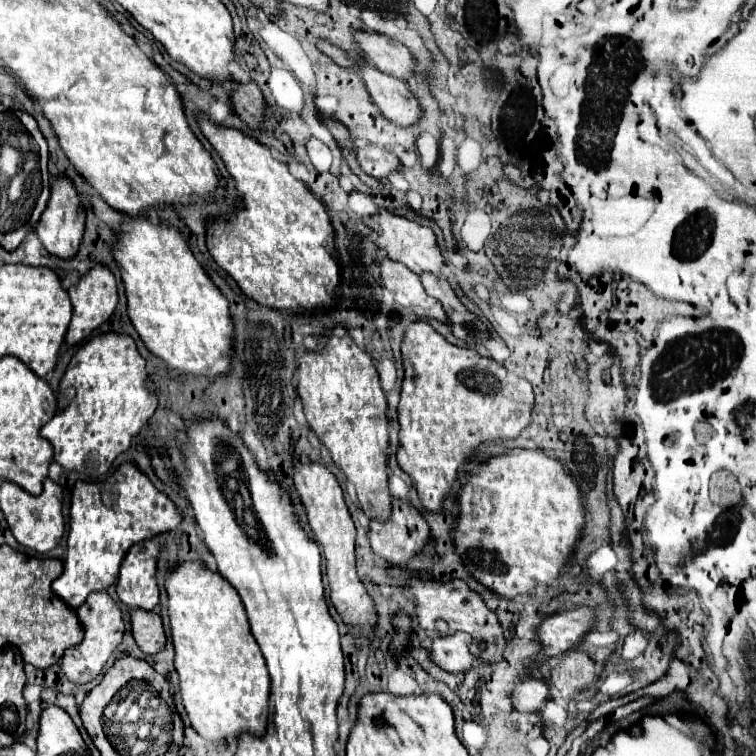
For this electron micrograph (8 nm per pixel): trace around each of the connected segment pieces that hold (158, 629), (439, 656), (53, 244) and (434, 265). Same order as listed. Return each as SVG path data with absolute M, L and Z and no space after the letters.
M132 611L132 633L138 647L148 655L162 651L166 645L162 617L154 611Z
M468 633L434 637L428 655L436 665L446 671L468 671L474 667L474 655L470 653Z
M58 175L52 183L46 211L42 213L42 217L36 225L36 233L42 241L42 245L46 247L46 251L52 255L64 257L64 259L74 257L80 247L82 235L84 235L84 221L86 221L86 211L82 207L82 201L78 197L78 191L76 191L72 179L68 175Z
M382 211L382 219L378 223L380 223L380 231L378 231L376 243L378 243L378 247L388 251L392 261L404 263L406 267L410 267L418 275L432 273L438 279L446 279L442 275L442 269L446 267L446 263L444 263L442 251L438 247L436 233L430 227L422 227L422 225L418 225L418 223L406 219L406 217L400 217L400 215L394 215L394 213L388 213L388 211Z

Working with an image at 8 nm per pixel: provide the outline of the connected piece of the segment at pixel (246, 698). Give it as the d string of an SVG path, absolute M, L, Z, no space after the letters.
M182 561L174 573L170 573L166 577L166 591L168 591L168 613L170 613L170 627L172 627L172 641L174 641L174 649L176 649L176 671L180 675L180 693L182 693L182 701L186 707L186 713L190 717L192 727L196 729L196 733L200 737L204 737L206 741L212 743L224 743L228 737L238 739L242 733L252 733L256 737L262 737L266 733L266 725L268 725L268 695L270 695L270 677L268 677L268 669L266 669L266 661L262 657L262 651L258 649L258 643L254 641L252 633L250 633L250 625L248 625L248 617L242 605L242 599L238 597L236 589L218 573L208 569L204 563L200 561Z

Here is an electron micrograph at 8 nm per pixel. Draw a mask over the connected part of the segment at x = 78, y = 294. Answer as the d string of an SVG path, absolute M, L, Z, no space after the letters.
M96 263L86 275L82 275L82 279L76 285L72 285L68 289L68 293L70 293L72 307L74 307L74 317L72 317L68 333L66 333L66 343L76 345L82 339L86 339L98 325L102 325L104 321L110 319L110 315L114 313L114 309L118 305L118 287L116 287L116 279L114 279L112 271L106 265Z

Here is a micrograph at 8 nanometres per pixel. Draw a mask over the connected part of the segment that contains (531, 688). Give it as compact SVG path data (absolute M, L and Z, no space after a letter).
M526 679L516 685L512 693L514 709L520 713L538 713L548 701L548 683L544 679Z

